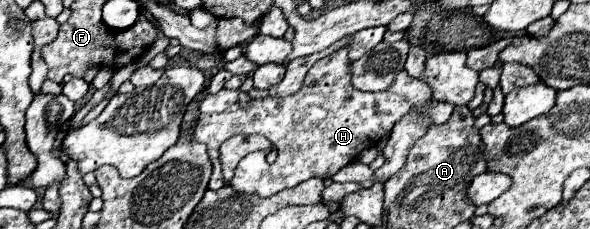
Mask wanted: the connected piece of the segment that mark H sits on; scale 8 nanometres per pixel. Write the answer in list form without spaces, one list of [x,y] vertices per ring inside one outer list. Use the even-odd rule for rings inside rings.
[[[342,47],[330,57],[316,61],[306,75],[304,85],[288,97],[252,99],[248,105],[236,101],[222,113],[200,115],[194,127],[194,139],[208,145],[208,155],[214,165],[210,189],[220,189],[224,185],[218,147],[236,133],[264,135],[272,145],[278,145],[278,159],[274,163],[266,162],[265,154],[249,154],[240,161],[230,181],[230,187],[234,187],[236,193],[270,197],[282,189],[292,189],[310,177],[332,177],[344,165],[352,163],[360,151],[376,145],[388,135],[394,123],[412,107],[430,99],[430,87],[408,77],[406,71],[396,77],[396,83],[392,83],[388,93],[362,93],[352,87],[350,69],[352,61],[348,59],[348,47]]]

